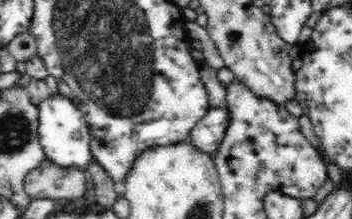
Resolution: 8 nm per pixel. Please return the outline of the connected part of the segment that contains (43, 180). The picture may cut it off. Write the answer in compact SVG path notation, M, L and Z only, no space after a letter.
M45 158L27 172L24 189L32 199L79 199L86 193L88 178L89 176L82 170L60 168Z

